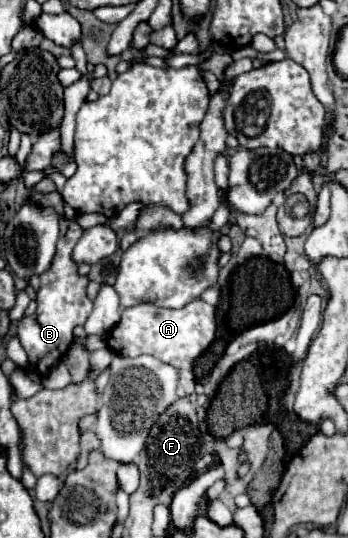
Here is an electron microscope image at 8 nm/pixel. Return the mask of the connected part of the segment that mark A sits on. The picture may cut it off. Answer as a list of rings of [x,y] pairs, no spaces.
[[[196,299],[182,309],[162,309],[152,303],[140,303],[140,305],[134,305],[134,307],[128,307],[122,311],[122,319],[118,321],[118,325],[112,327],[110,333],[106,333],[106,343],[114,353],[118,353],[122,357],[138,357],[138,355],[148,353],[176,369],[190,369],[193,367],[196,357],[199,357],[215,340],[216,330],[215,307],[208,305],[202,299]]]

